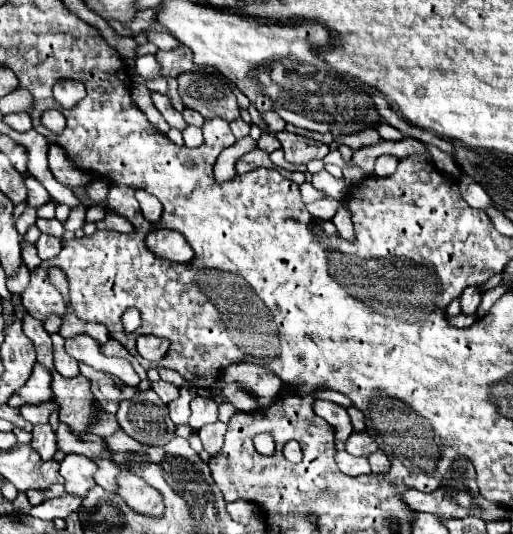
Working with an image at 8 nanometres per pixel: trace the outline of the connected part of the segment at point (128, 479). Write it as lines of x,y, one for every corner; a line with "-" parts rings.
129,470
119,472
119,496
139,514
159,518
165,512
163,494

